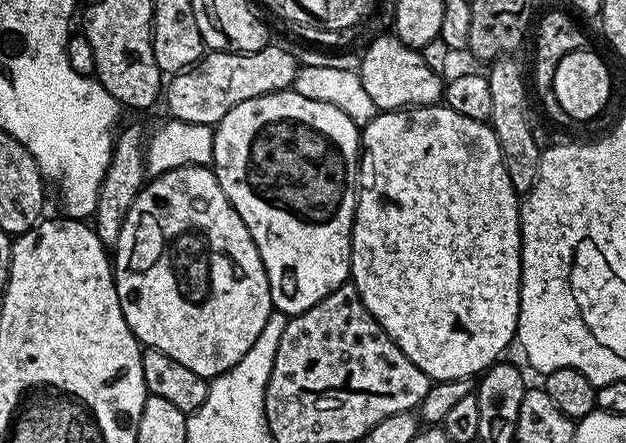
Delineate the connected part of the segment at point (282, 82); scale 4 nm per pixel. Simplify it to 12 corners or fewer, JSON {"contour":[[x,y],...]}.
{"contour":[[282,46],[210,50],[164,86],[169,117],[213,127],[236,104],[293,87]]}

